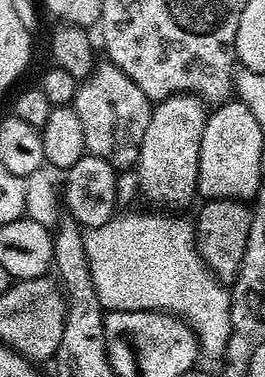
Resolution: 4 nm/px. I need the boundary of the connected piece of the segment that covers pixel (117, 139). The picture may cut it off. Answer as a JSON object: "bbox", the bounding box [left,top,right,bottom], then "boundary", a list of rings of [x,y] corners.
{"bbox":[74,60,153,171],"boundary":[[[107,60],[101,61],[88,78],[83,79],[77,85],[74,105],[78,112],[78,120],[82,120],[82,136],[84,137],[84,149],[87,153],[105,158],[117,171],[135,167],[136,158],[140,155],[142,136],[146,136],[146,124],[150,124],[153,103],[144,95],[142,88],[122,72],[114,63]]]}

